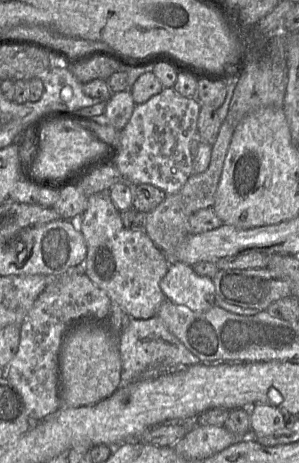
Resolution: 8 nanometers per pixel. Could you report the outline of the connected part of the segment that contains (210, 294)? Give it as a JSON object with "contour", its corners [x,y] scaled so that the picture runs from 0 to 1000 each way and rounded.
{"contour":[[[612,566],[565,570],[535,609],[555,646],[656,674],[686,674],[722,659],[712,605],[662,594],[642,575]]]}

